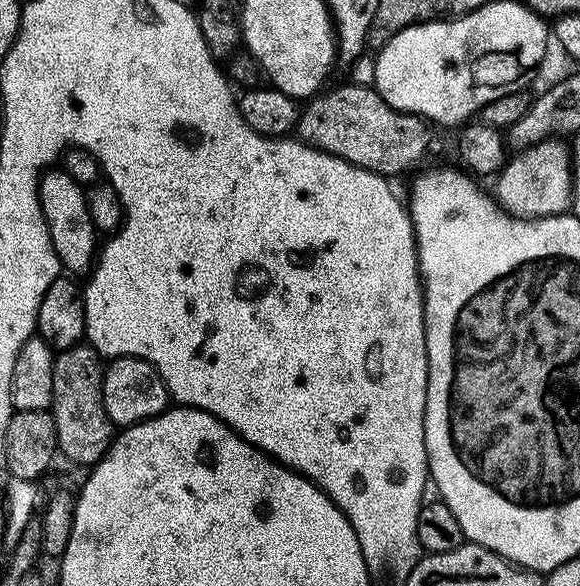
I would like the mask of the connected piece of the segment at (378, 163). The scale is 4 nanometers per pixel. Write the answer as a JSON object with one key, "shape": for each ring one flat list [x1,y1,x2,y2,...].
{"shape":[[344,82,340,88,326,92,316,95,306,105,308,108,304,107,299,113,298,139,313,148,388,178,396,178,402,172,414,173,431,148,435,152,443,148,442,142,435,140,436,129,428,121,389,106,374,86,366,88]]}

